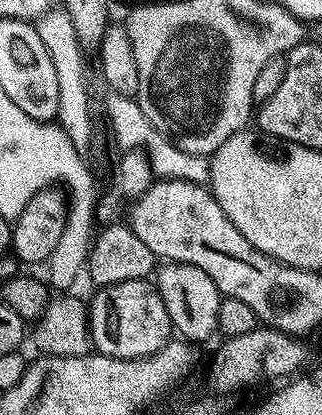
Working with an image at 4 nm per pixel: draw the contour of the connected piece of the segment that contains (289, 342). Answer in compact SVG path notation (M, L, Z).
M259 325L251 333L231 335L224 342L209 363L209 383L217 393L241 391L268 379L277 379L280 375L292 376L304 368L301 367L305 363L305 347L301 344L304 342L298 336L288 335L274 327Z

